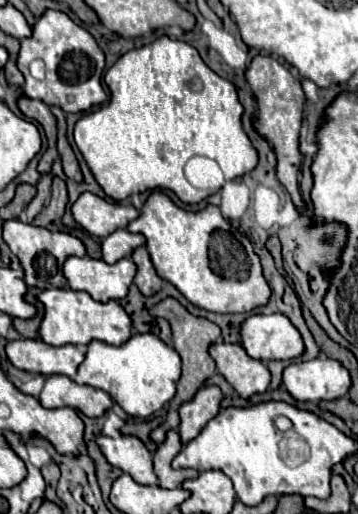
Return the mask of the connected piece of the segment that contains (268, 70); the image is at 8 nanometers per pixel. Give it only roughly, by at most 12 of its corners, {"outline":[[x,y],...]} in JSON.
{"outline":[[271,55],[247,69],[257,131],[273,145],[277,177],[297,209],[299,79]]}

